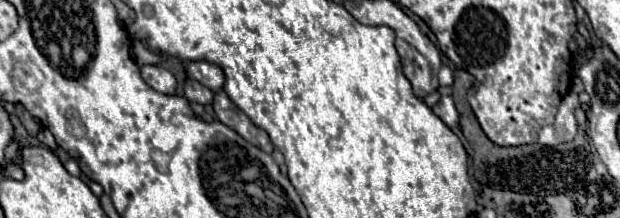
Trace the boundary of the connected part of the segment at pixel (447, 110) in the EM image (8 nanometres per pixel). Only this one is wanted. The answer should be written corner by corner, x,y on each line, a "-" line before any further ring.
443,95
439,99
439,103
433,107
433,113
449,127
457,127
459,125
459,113
457,113
457,109
453,105
453,99
447,97
447,95

